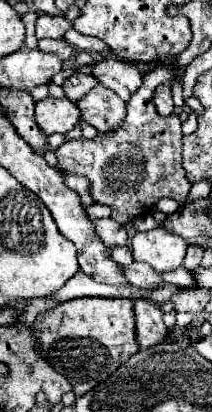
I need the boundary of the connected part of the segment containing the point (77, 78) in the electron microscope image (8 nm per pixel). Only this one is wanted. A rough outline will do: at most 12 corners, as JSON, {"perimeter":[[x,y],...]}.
{"perimeter":[[73,73],[65,79],[65,97],[77,103],[99,81],[93,75]]}

